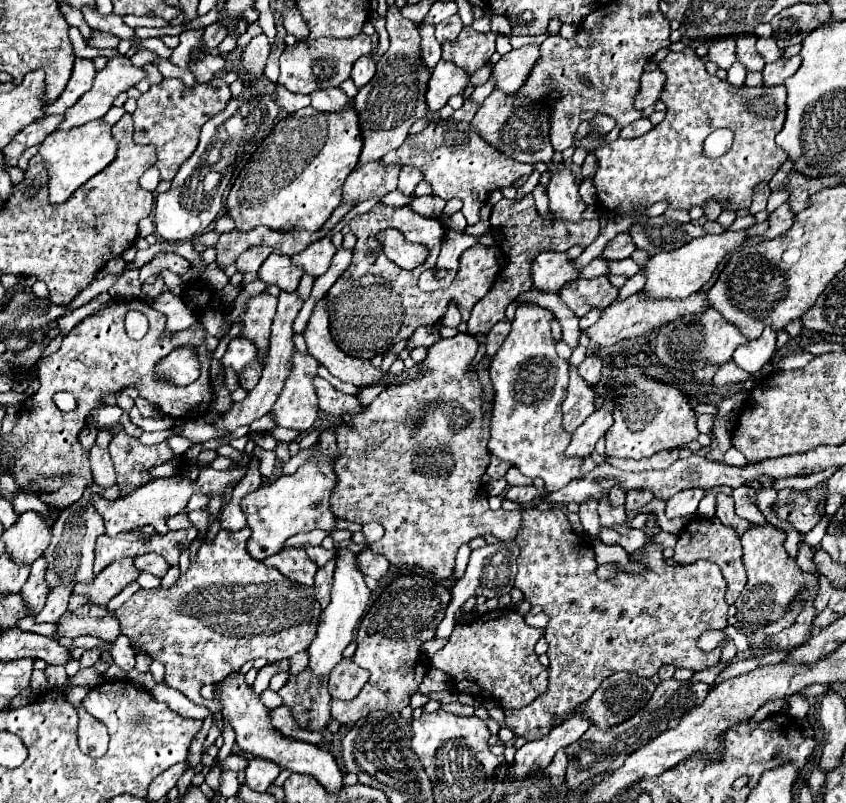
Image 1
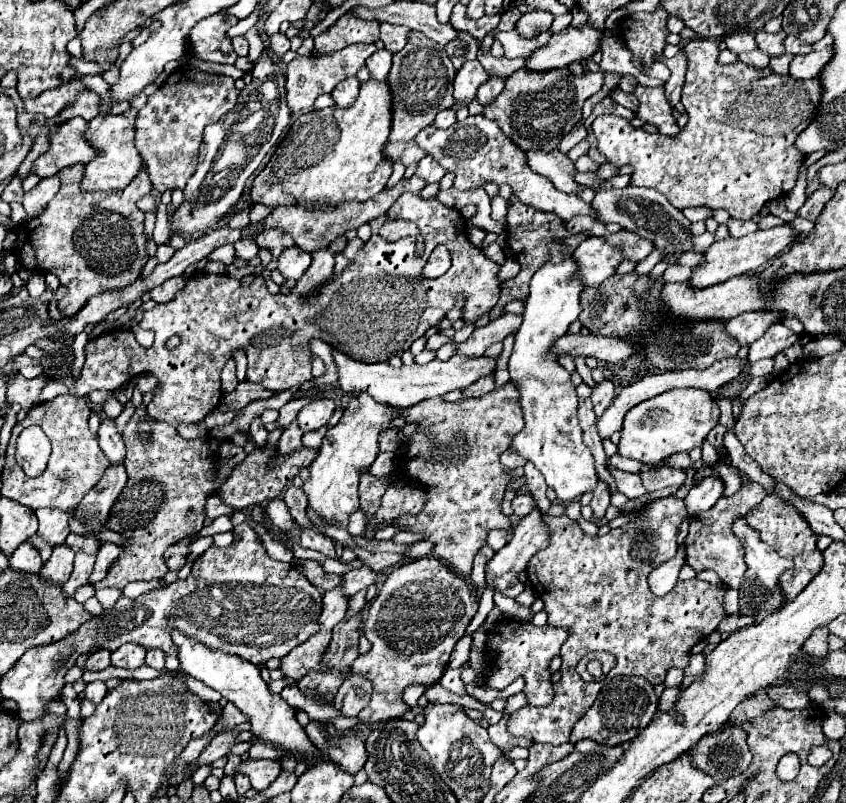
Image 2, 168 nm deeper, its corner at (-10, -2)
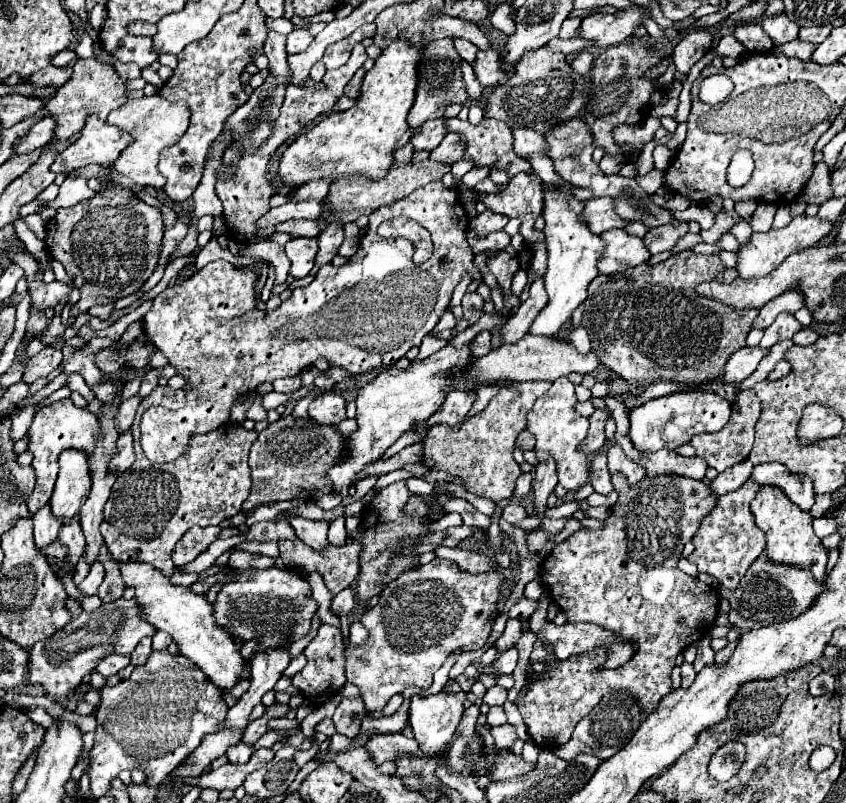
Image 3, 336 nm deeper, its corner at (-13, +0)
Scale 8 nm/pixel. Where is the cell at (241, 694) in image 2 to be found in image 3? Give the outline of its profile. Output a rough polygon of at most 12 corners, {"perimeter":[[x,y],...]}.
{"perimeter":[[122,563],[144,617],[220,689],[240,647],[212,607],[146,563]]}

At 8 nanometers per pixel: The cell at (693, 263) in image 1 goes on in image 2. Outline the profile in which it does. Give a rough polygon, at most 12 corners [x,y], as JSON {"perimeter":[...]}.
{"perimeter":[[791,225],[715,241],[697,289],[759,269],[797,241]]}

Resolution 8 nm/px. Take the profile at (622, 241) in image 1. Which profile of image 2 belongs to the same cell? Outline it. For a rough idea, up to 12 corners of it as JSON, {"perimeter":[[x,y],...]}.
{"perimeter":[[631,231],[611,233],[609,243],[625,259],[639,263],[655,245]]}

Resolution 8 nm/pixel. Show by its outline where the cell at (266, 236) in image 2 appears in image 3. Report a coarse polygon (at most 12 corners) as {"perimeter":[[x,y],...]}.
{"perimeter":[[286,221],[276,231],[292,237],[320,233],[316,221]]}

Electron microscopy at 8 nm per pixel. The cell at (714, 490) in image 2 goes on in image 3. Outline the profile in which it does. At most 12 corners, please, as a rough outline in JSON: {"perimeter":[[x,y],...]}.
{"perimeter":[[746,461],[718,473],[708,483],[716,497],[736,489],[750,477]]}

